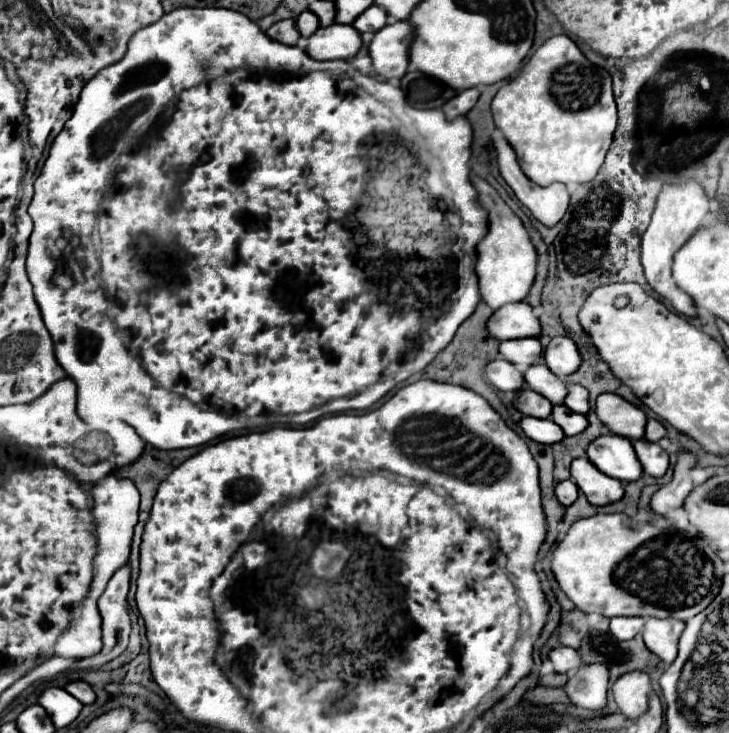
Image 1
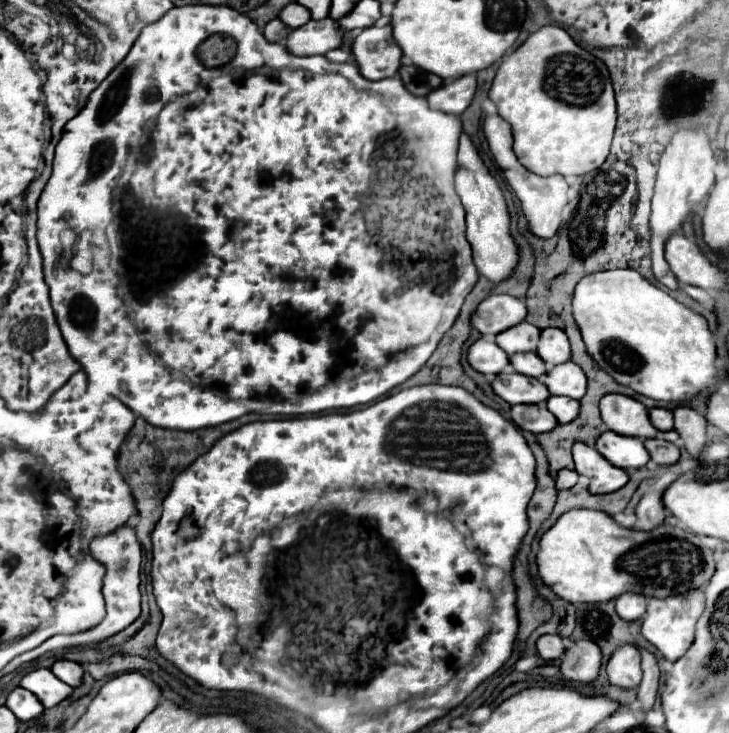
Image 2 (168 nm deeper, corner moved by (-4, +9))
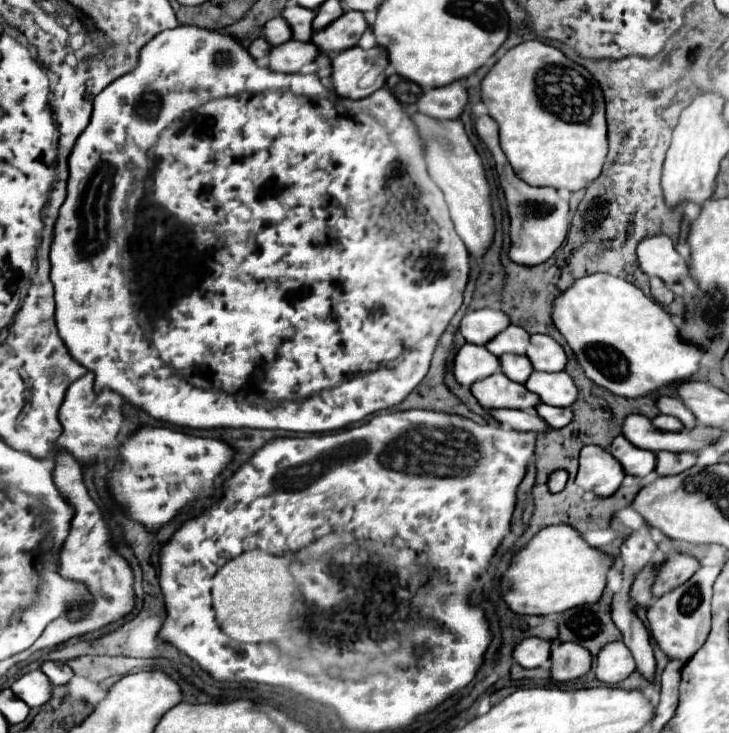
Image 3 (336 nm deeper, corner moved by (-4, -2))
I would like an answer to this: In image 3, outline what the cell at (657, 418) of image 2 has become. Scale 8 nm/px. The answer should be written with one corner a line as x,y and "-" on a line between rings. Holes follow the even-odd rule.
656,415
652,419
652,423
654,423
654,427
658,427
662,431
682,431
684,429
682,423
680,423
680,419
674,419
670,415

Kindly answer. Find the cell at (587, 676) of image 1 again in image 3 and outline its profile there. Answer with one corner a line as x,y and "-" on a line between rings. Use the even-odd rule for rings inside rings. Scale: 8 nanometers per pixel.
558,643
550,655
550,673
554,681
572,681
588,673
592,665
592,655
578,647
578,643

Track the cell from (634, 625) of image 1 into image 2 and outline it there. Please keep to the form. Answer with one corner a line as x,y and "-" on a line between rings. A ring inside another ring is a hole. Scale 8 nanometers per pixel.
626,592
626,594
616,598
618,616
622,616
622,620
626,620
626,622
640,620
646,614
646,604
648,604
648,598
642,594

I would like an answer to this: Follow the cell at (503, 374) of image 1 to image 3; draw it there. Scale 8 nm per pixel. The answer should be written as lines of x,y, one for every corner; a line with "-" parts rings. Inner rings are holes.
464,343
456,357
454,357
454,367
452,373
460,385
470,387
474,381
486,379
494,373
500,371
500,361
496,355
492,355
486,347
482,345
472,345

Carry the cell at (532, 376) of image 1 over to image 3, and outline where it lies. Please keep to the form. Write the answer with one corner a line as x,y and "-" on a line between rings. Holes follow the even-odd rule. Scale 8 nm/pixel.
500,355
500,371
508,375
508,379
516,381
516,383
526,383
526,379
532,375
534,367
530,363
530,359
526,359
526,355

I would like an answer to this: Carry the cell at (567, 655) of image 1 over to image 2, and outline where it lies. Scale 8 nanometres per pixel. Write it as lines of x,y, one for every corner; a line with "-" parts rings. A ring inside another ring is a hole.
550,634
538,638
536,648
538,648
538,654
540,654
544,660
558,660
558,658
562,656
562,652
566,650
564,640
562,640
560,636
550,636

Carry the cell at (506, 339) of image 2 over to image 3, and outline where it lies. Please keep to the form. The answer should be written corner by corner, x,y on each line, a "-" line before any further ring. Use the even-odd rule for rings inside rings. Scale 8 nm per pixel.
510,325
506,327
506,331
500,331
498,337
494,337
486,349
490,353
494,353
496,357
502,355
502,353
516,353
516,355
524,355
526,353
526,347
530,343
530,335
518,327
518,325

